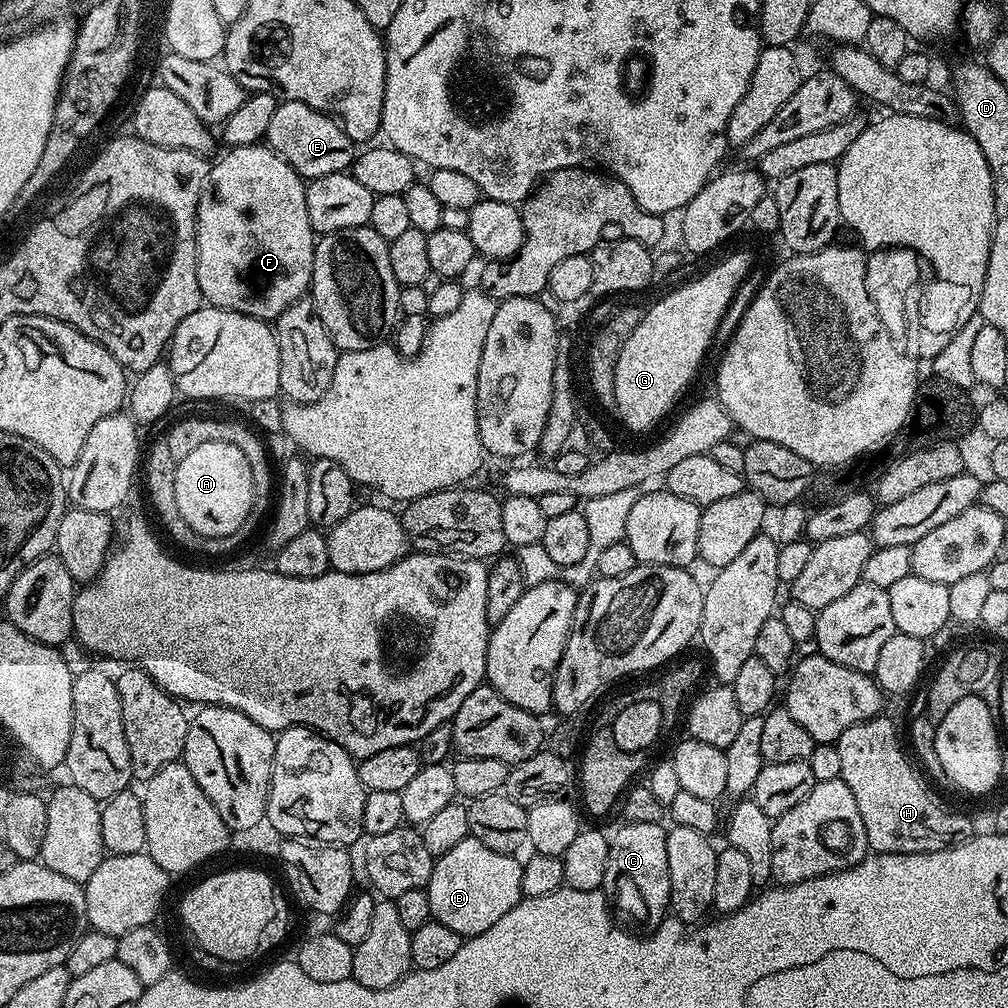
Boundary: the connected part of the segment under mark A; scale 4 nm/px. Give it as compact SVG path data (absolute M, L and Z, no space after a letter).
M202 442L202 446L190 450L190 454L177 463L174 490L178 497L178 511L182 518L186 518L186 526L198 530L203 536L234 534L234 530L244 527L252 509L254 482L250 478L250 462L246 462L246 454L230 442Z

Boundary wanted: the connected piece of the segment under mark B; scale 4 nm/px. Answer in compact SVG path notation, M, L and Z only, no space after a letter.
M471 838L458 842L454 850L446 850L433 863L426 889L431 919L456 931L460 938L490 930L522 898L521 861L516 859Z

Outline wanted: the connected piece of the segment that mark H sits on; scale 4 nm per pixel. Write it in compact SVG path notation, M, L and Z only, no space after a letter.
M881 714L850 726L835 743L841 763L839 779L850 786L850 794L858 802L869 849L873 853L918 854L946 850L969 839L972 836L969 817L947 808L920 781L921 773L914 767L906 748L904 753L900 736L886 716Z

